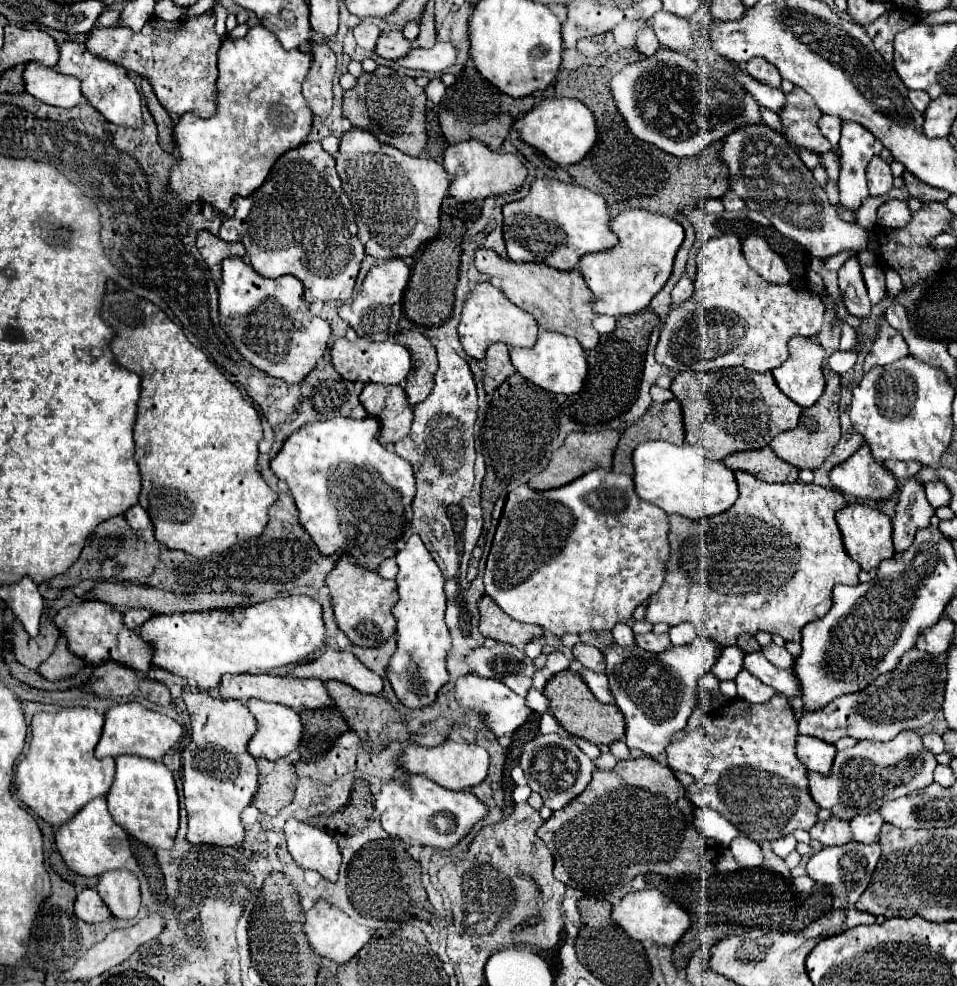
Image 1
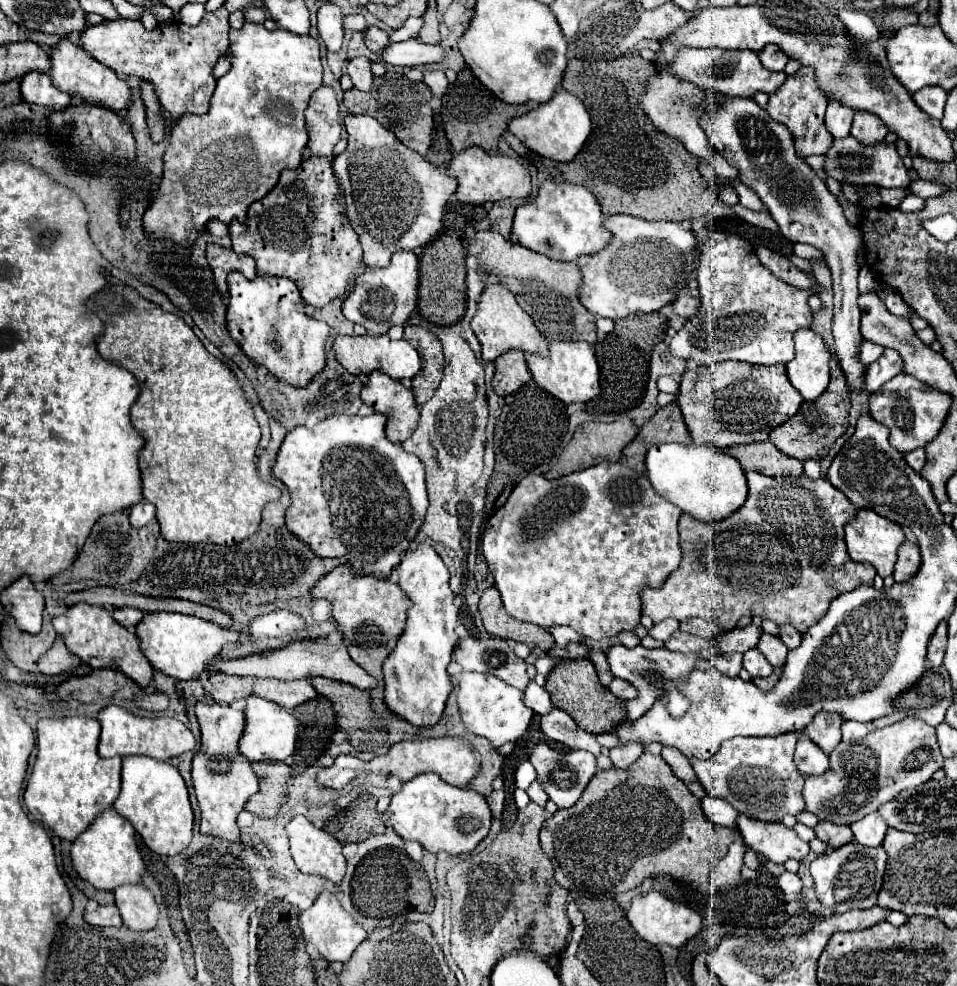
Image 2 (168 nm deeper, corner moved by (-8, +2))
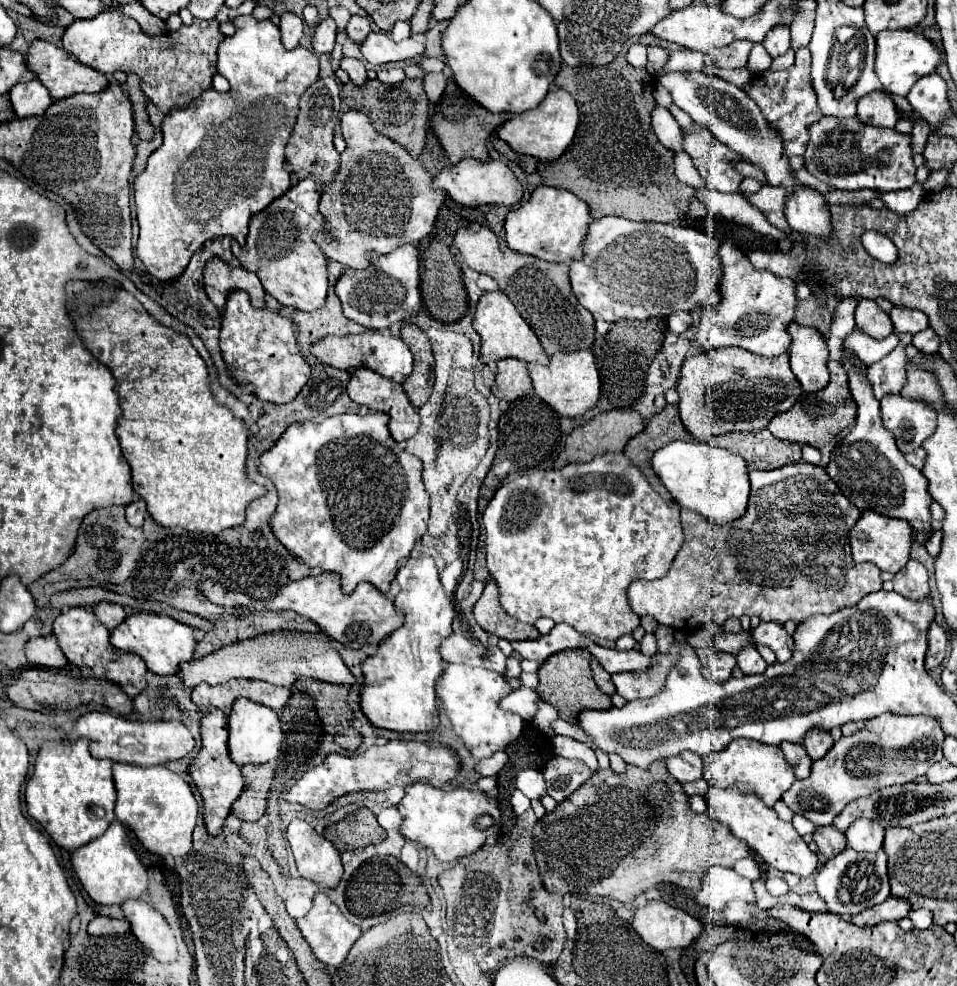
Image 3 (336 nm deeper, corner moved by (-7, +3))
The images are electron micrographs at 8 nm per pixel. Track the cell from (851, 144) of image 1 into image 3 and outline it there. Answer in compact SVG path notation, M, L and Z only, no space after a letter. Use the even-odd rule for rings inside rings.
M873 91L859 99L857 103L859 121L865 125L879 125L879 127L895 127L899 115L895 111L895 103L889 93Z

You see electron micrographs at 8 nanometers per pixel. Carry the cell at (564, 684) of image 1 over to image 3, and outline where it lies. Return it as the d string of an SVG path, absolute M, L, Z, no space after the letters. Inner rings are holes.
M573 649L573 651L561 651L551 655L537 671L539 675L539 695L543 701L551 703L557 711L559 717L567 723L577 725L577 717L581 711L591 711L591 709L611 709L611 697L603 695L601 689L595 685L591 669L589 669L589 659L591 655L583 649Z

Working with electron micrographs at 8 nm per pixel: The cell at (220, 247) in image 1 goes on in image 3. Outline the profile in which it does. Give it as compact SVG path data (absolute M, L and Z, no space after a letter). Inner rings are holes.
M213 257L205 265L203 281L205 281L205 291L207 291L209 299L215 303L215 307L219 311L223 311L227 295L231 291L235 291L235 289L247 291L249 297L251 297L251 303L255 307L265 305L265 301L263 301L265 289L261 287L257 275L247 271L247 269L243 269L241 265L229 265L223 259Z

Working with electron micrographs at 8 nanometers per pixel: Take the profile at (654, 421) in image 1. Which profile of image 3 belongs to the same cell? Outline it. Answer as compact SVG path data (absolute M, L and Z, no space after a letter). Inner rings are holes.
M665 405L663 411L655 413L651 417L651 421L645 425L641 435L635 435L629 445L625 447L625 457L639 467L639 471L647 477L647 481L665 497L671 499L671 495L667 493L667 489L661 485L661 481L657 479L657 475L651 469L651 455L661 449L663 445L677 441L677 439L693 439L689 435L689 431L683 427L681 419L679 419L679 409L677 405Z

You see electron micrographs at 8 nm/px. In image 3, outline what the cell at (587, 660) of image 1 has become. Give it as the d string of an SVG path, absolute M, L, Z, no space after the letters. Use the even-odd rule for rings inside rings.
M591 659L591 671L593 671L593 677L595 677L597 687L599 687L603 693L613 695L613 693L615 693L615 685L611 683L611 675L609 675L595 659Z

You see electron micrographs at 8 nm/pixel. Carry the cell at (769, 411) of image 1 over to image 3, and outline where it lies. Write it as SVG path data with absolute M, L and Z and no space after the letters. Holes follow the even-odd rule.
M721 347L685 359L677 391L681 397L681 421L699 441L731 431L761 431L775 415L791 409L803 393L799 381L789 369L787 353L779 357L761 357L735 347Z

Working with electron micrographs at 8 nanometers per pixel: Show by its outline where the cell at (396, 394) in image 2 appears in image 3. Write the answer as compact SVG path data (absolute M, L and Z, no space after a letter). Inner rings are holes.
M359 367L359 369L355 369L351 373L351 381L347 385L347 393L357 405L365 405L371 411L387 413L391 417L389 419L389 431L391 431L391 437L397 443L399 441L407 441L407 439L411 439L417 433L417 429L419 429L419 413L411 405L411 401L407 399L405 391L403 391L403 385L395 383L393 379L385 379L383 375L375 375L375 371L371 371L367 367Z

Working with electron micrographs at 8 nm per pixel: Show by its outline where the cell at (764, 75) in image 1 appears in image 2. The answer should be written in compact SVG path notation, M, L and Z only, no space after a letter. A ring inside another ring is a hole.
M768 44L768 46L764 46L764 50L760 50L760 62L768 70L784 70L788 56L776 44Z

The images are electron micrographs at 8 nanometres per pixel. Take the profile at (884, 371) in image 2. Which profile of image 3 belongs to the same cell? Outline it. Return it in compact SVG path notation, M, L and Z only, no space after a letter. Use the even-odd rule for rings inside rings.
M899 345L887 357L867 367L867 377L873 385L873 395L877 399L883 399L887 393L899 393L903 389L903 381L907 381L905 363L907 363L907 355Z

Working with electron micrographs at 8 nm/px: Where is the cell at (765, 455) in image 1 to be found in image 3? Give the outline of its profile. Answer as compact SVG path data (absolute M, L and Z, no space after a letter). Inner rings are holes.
M769 429L759 433L725 433L709 443L741 455L747 463L747 469L771 471L801 461L801 445L775 439Z

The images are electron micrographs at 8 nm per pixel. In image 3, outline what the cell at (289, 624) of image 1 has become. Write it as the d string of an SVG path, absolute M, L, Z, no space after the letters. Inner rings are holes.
M145 611L137 613L137 615L129 615L127 621L123 621L117 629L113 629L111 643L117 649L123 649L127 653L137 653L147 663L147 669L157 675L179 673L179 665L193 659L193 653L197 647L195 627L185 625L181 621L175 621L167 615L145 613Z

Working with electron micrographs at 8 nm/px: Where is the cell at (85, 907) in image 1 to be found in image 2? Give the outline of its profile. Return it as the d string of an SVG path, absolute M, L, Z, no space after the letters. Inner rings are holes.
M114 904L110 906L98 906L94 912L86 912L84 920L92 926L122 926L122 918Z

